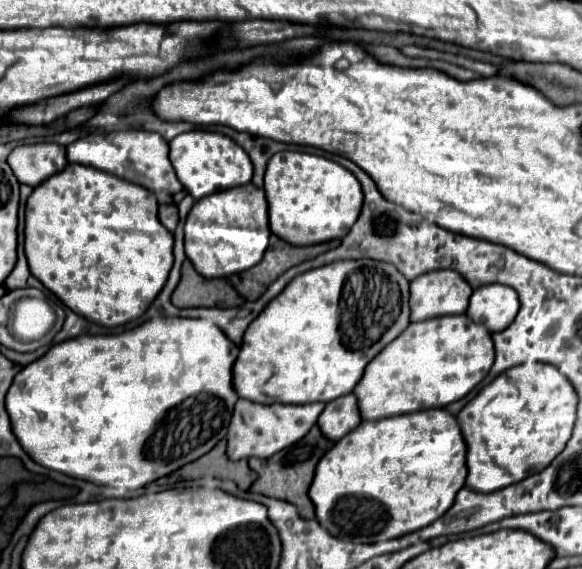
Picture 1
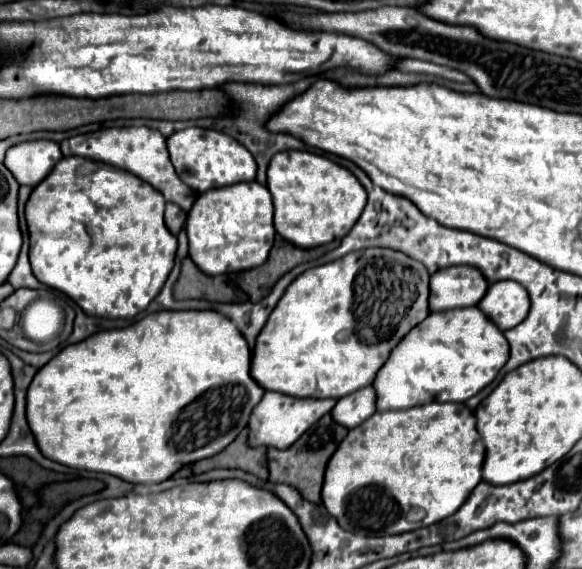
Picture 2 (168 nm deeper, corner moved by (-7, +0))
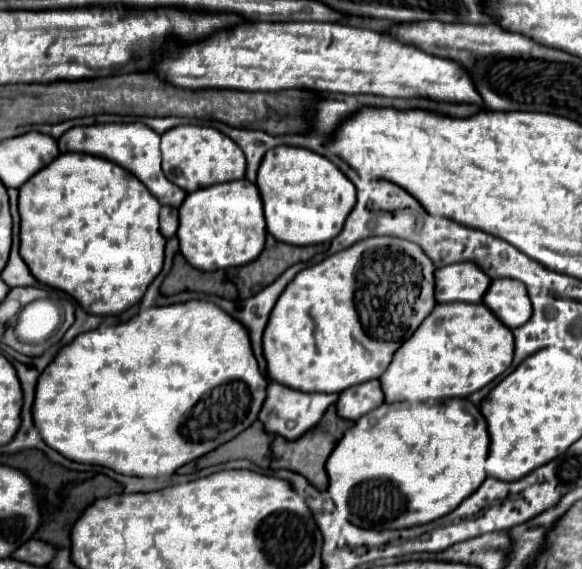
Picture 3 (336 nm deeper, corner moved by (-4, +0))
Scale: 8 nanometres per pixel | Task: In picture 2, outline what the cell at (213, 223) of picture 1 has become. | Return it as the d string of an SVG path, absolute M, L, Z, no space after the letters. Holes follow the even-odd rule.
M254 180L200 194L188 212L186 232L190 258L208 276L250 270L264 264L276 236L268 188Z

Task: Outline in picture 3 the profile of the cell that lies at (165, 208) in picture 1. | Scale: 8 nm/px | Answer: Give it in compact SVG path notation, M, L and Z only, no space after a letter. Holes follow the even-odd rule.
M163 206L161 214L159 214L159 222L161 222L161 234L165 238L173 238L179 226L179 216L177 210L173 206Z

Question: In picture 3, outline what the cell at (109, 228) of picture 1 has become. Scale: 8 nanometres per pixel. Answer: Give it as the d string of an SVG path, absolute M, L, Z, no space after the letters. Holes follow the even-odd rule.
M59 154L19 188L19 254L31 274L51 288L71 294L89 314L119 314L137 304L163 268L165 238L159 232L161 204L133 174L91 154Z

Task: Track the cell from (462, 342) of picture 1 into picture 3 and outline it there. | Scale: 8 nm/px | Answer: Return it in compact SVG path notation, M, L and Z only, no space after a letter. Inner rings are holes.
M481 302L437 304L405 346L393 356L389 370L379 378L385 402L427 402L437 398L467 398L503 374L513 360L515 338Z

